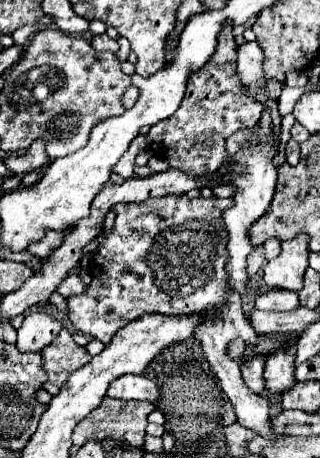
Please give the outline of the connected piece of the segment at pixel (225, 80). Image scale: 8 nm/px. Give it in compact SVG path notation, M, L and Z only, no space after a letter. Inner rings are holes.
M228 21L218 33L214 55L200 71L190 73L188 87L178 111L166 121L156 123L146 137L137 136L128 147L128 153L124 153L114 165L114 173L124 179L134 177L136 153L142 149L150 149L154 155L166 159L170 169L180 169L194 177L214 173L226 161L226 139L240 129L254 127L264 111L262 105L242 93L242 83L238 81L236 73L236 51L238 45L234 41L232 23Z

